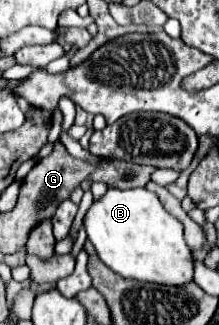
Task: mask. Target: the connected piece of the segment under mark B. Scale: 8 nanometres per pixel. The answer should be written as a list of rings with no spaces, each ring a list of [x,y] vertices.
[[[110,187],[92,203],[82,221],[100,261],[126,279],[160,285],[184,285],[194,277],[192,251],[184,241],[182,223],[172,217],[148,189]]]

